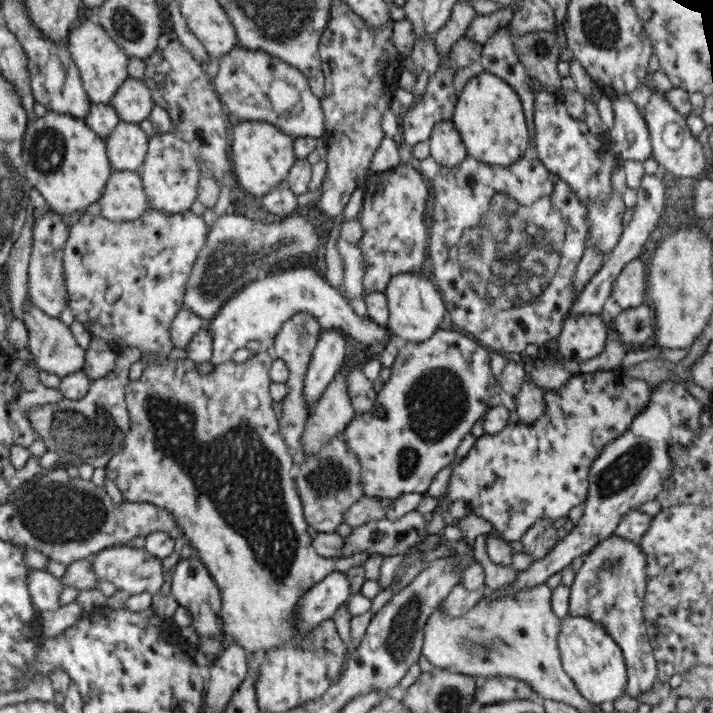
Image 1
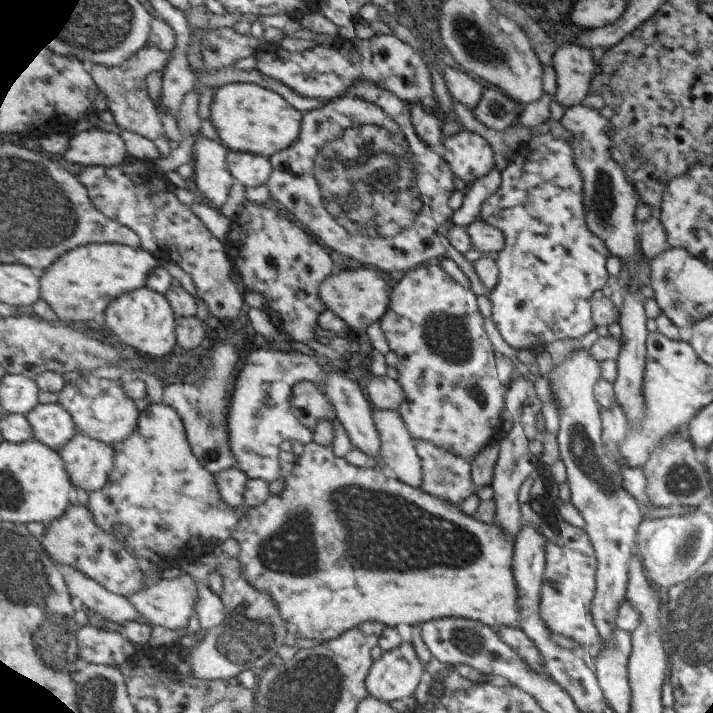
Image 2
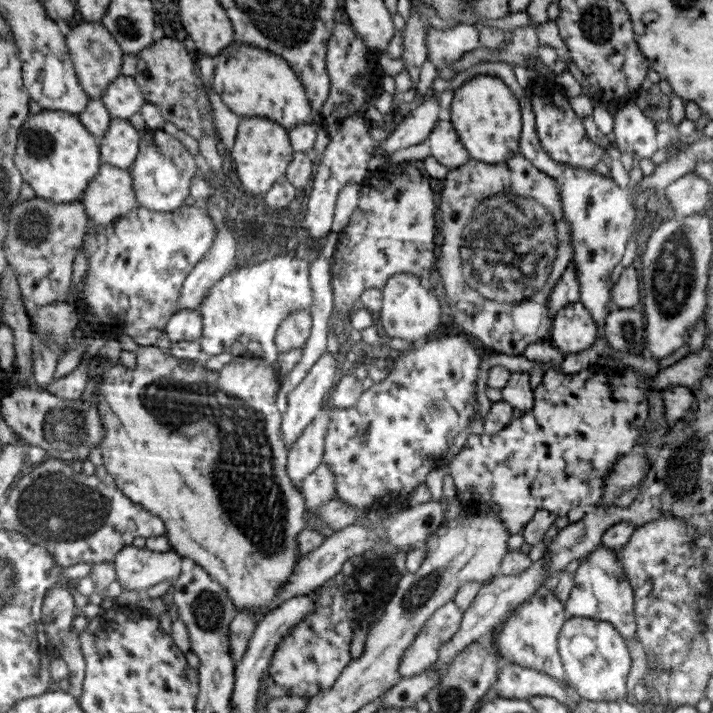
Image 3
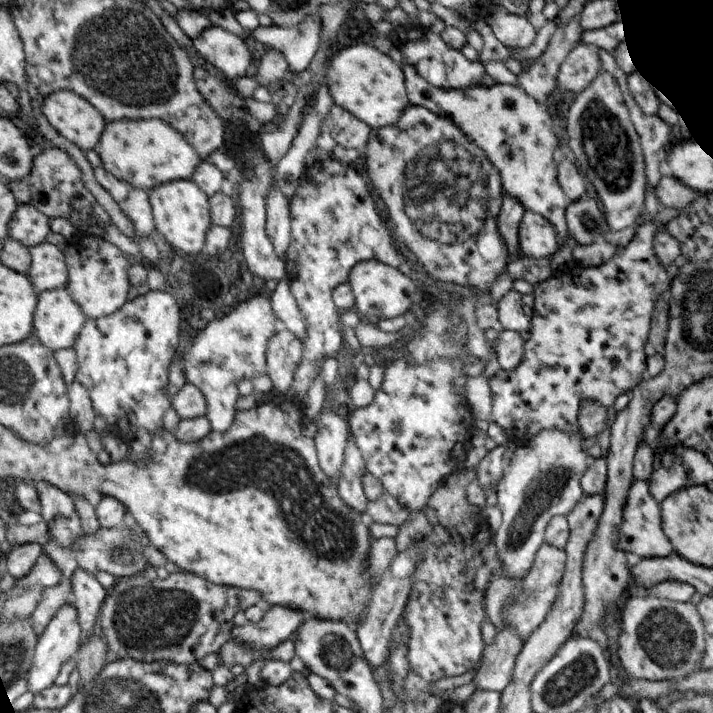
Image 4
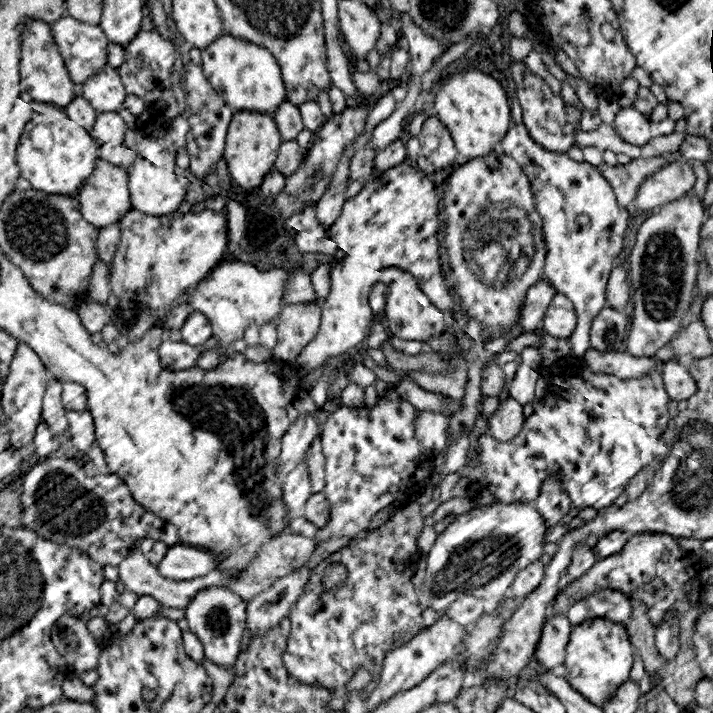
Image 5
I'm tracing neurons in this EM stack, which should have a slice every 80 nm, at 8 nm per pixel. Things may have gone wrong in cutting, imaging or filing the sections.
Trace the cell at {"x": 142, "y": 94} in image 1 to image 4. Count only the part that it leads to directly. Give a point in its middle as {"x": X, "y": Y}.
{"x": 28, "y": 225}

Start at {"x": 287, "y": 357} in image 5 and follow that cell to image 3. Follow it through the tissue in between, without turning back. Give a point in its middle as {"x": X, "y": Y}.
{"x": 293, "y": 331}

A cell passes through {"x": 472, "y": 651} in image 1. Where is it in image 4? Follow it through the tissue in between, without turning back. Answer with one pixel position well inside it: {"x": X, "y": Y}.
{"x": 641, "y": 532}

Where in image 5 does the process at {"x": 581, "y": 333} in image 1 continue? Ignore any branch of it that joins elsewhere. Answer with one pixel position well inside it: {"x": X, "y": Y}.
{"x": 559, "y": 319}

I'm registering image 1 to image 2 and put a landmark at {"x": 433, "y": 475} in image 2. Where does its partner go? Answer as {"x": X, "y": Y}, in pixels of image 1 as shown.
{"x": 316, "y": 479}

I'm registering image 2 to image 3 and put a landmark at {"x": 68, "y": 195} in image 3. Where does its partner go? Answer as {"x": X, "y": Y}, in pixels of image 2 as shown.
{"x": 57, "y": 499}

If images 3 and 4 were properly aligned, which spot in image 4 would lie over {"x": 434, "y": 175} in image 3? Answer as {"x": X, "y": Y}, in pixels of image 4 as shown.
{"x": 348, "y": 159}

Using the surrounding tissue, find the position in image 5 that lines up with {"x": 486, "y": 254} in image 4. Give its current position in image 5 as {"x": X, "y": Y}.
{"x": 510, "y": 316}

